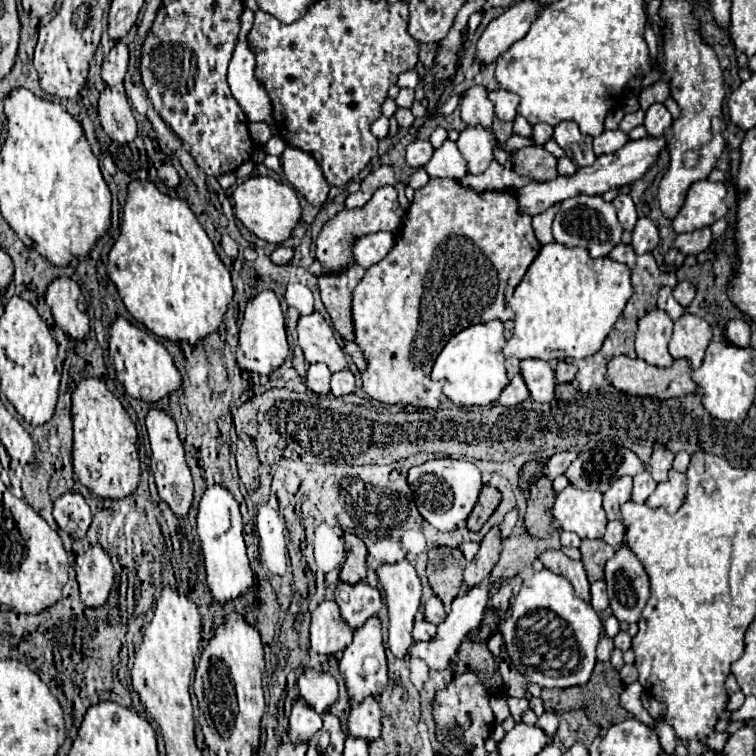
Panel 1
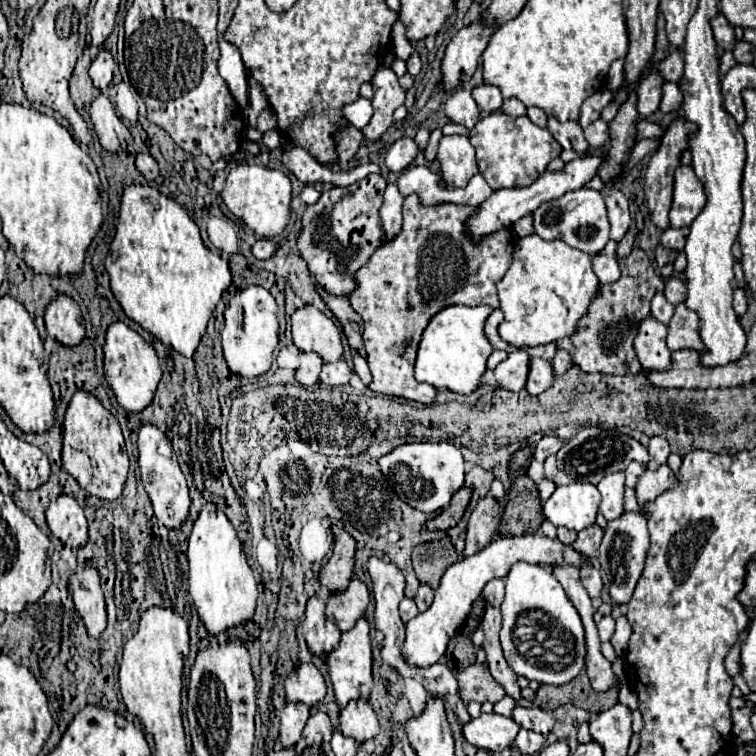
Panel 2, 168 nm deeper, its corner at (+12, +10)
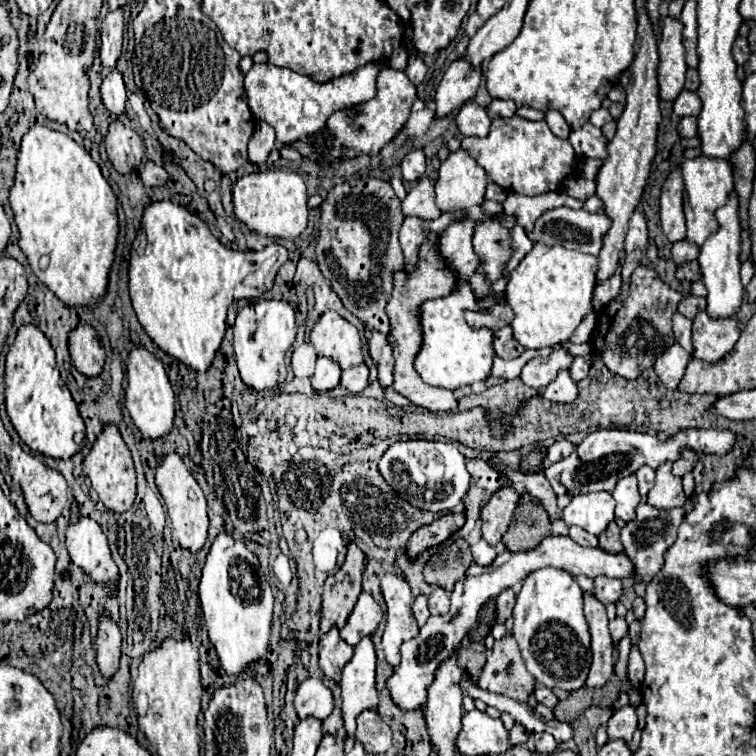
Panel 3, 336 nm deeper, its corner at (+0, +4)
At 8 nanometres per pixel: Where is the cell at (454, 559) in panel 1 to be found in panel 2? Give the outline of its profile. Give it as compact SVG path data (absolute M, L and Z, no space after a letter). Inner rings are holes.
M448 536L434 540L434 542L420 544L412 552L412 564L414 564L416 578L422 584L428 584L432 588L438 588L440 576L456 560L458 560L458 554Z

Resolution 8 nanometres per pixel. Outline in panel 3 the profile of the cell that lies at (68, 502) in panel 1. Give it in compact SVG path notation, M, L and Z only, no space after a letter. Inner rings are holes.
M78 518L66 528L66 550L76 566L92 576L94 582L114 582L118 566L114 564L108 540L92 518Z

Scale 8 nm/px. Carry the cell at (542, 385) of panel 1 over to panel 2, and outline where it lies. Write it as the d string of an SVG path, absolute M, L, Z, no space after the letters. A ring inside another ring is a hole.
M532 358L526 390L528 390L532 396L538 396L540 392L548 390L552 384L554 384L552 364L550 364L548 360L544 360L544 358Z

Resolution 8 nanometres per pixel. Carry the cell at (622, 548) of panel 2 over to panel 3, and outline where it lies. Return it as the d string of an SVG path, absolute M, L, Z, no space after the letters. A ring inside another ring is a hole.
M640 504L636 508L636 520L628 522L622 528L622 546L624 546L624 554L630 558L632 566L634 566L634 584L640 582L650 582L652 576L656 572L660 572L660 568L664 566L664 552L674 544L676 540L676 530L684 518L684 508L676 508L676 510L658 510L650 504Z

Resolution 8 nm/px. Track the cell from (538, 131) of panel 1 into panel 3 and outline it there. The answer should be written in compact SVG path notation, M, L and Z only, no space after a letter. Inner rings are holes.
M548 110L544 120L548 122L550 130L552 130L558 138L568 138L568 134L570 134L570 126L566 124L566 120L562 118L562 114L560 114L558 110Z

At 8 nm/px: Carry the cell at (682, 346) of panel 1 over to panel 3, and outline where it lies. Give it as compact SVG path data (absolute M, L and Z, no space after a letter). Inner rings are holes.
M700 312L692 320L692 356L704 362L718 362L734 348L738 336L740 330L734 322L716 322L706 312Z

